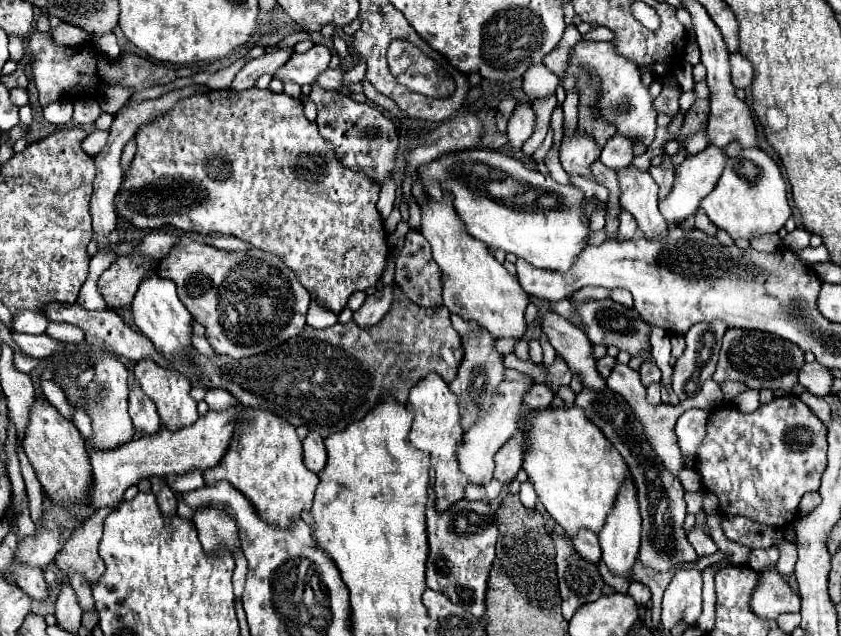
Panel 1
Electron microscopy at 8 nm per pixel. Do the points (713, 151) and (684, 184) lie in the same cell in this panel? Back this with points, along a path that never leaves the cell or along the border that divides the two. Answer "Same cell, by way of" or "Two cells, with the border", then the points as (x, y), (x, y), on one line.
Same cell, by way of (707, 168)

